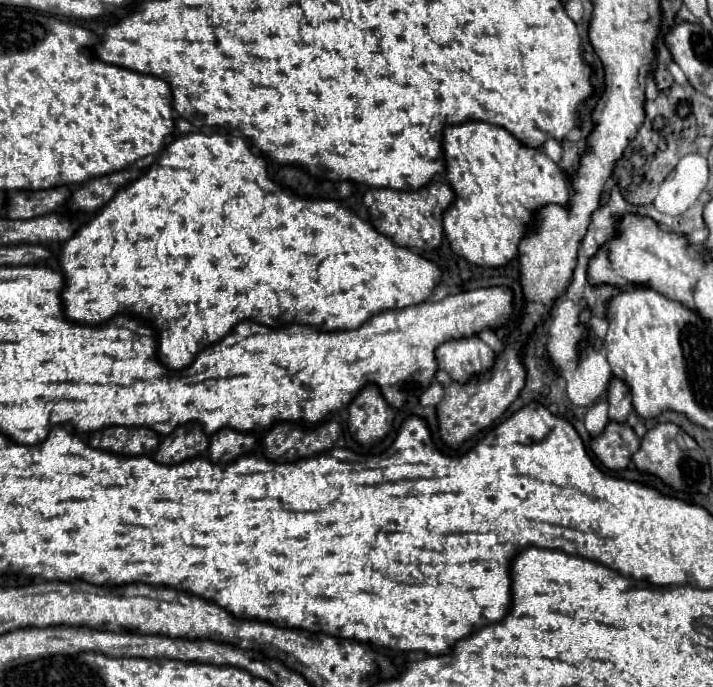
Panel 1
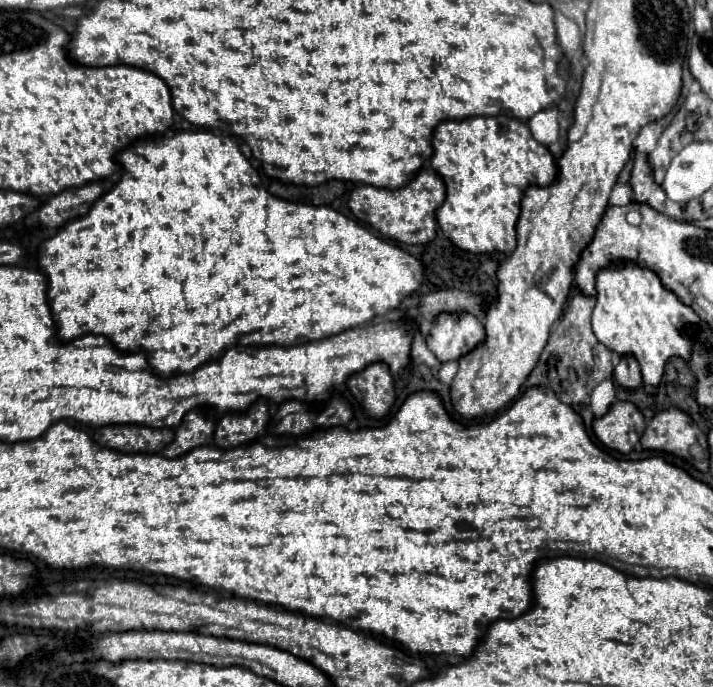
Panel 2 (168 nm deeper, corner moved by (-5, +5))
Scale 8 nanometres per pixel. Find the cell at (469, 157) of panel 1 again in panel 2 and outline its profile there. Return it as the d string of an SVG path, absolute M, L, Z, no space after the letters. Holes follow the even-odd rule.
M473 116L465 120L445 120L433 132L431 164L447 186L447 198L437 208L437 224L443 234L461 250L473 254L515 250L517 220L521 214L521 198L529 186L549 186L557 180L559 168L549 148L539 144L529 126L509 116Z

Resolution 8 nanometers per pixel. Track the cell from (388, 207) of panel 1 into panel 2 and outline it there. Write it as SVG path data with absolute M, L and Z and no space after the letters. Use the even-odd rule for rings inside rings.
M425 166L419 170L415 180L411 180L407 186L397 190L375 188L375 186L355 188L349 198L349 208L361 222L369 224L385 238L391 238L403 244L427 244L437 236L435 212L443 204L445 194L447 194L447 188L441 176L433 168Z

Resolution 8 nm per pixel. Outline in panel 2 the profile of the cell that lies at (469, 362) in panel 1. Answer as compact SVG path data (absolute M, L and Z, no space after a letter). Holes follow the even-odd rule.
M439 314L437 324L427 336L427 346L439 358L439 362L459 360L483 342L483 322L471 314Z

